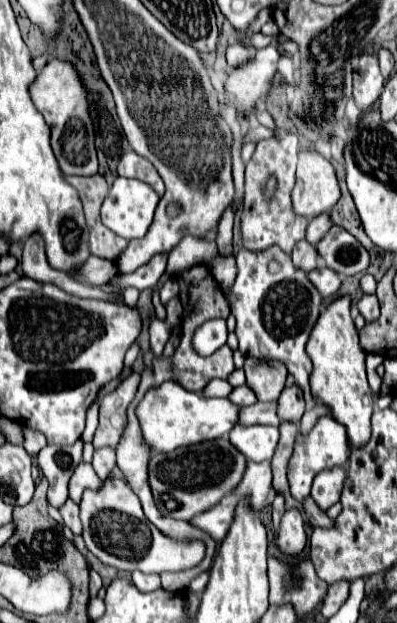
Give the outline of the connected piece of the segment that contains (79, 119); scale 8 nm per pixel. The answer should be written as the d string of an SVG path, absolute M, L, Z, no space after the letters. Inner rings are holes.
M51 59L29 85L29 95L37 111L45 117L51 129L51 147L65 175L95 175L97 173L97 153L95 153L95 133L93 123L87 113L87 93L75 67L67 61Z

